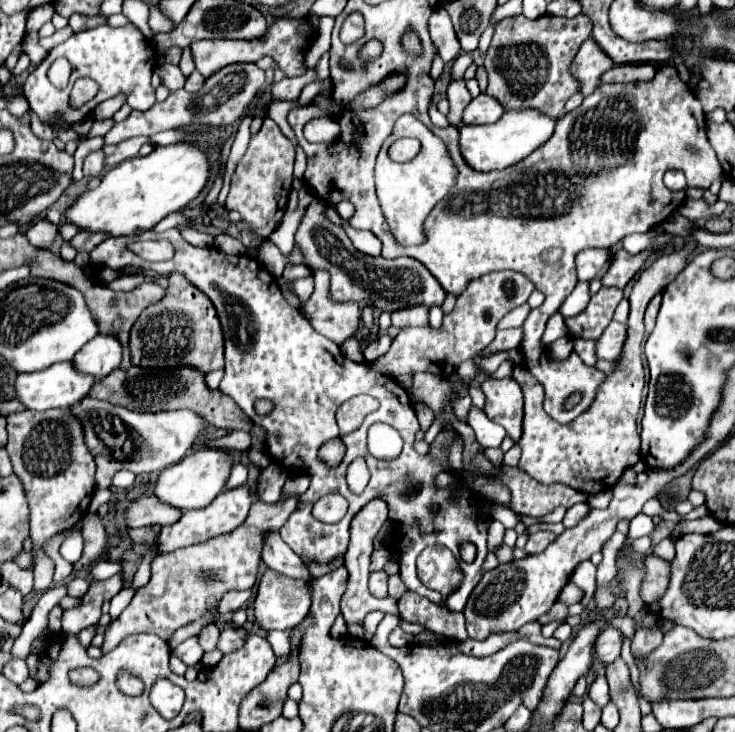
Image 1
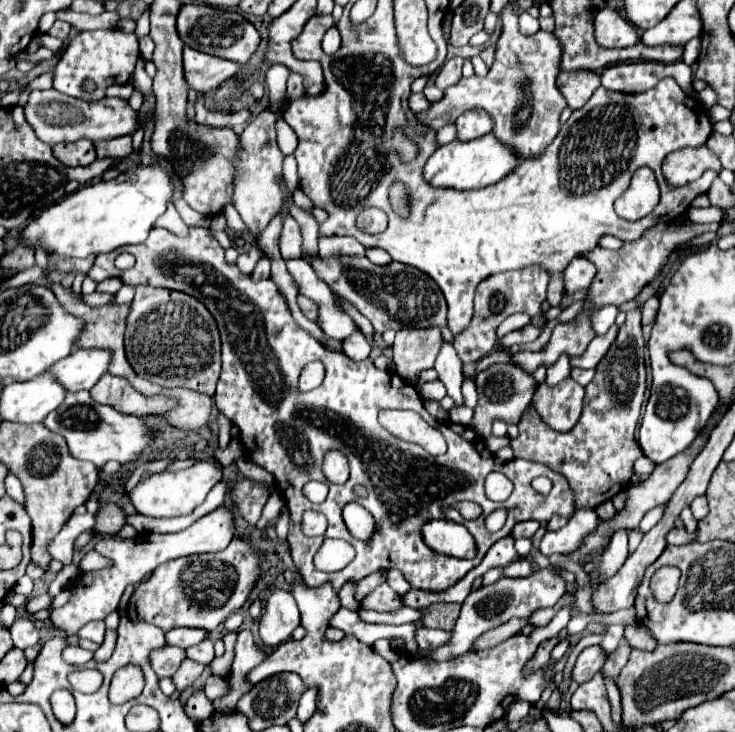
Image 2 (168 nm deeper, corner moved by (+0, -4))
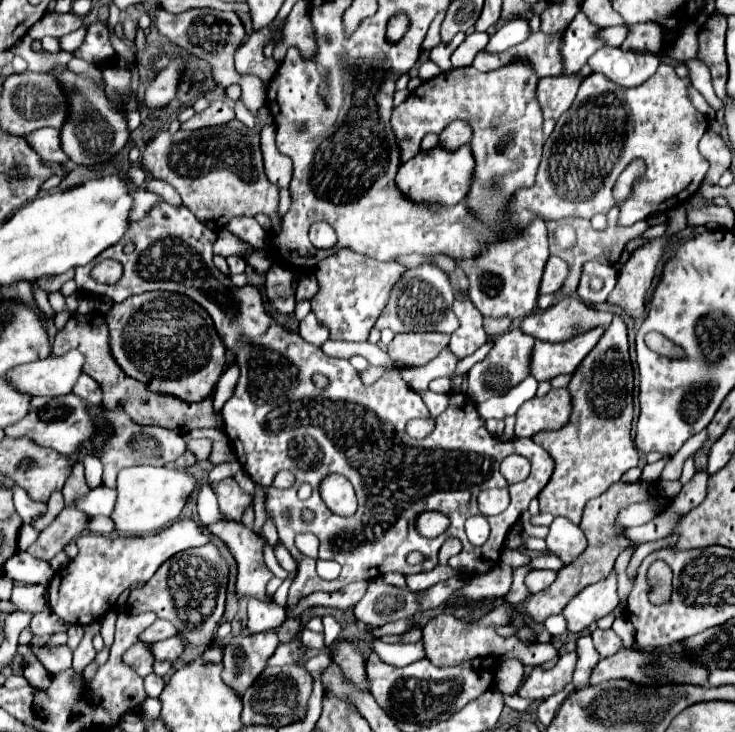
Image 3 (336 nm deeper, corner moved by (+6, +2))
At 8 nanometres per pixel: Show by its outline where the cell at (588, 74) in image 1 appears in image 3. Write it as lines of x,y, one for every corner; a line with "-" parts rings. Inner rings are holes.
558,75
538,81
538,101
544,119
558,119
572,105
582,79
582,75

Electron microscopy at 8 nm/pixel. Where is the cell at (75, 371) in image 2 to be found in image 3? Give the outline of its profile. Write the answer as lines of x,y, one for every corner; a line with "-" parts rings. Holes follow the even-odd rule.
76,349
56,357
50,355
40,361
32,361
28,365
20,365
6,377
14,381
14,385
22,393
32,395
66,395
74,389
76,379
82,375
84,355

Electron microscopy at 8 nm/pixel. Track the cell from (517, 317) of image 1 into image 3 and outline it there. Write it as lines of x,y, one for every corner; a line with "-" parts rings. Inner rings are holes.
484,317
484,331
488,337
498,337
506,329
510,329
510,325
512,325
512,321
508,317
500,317
500,319

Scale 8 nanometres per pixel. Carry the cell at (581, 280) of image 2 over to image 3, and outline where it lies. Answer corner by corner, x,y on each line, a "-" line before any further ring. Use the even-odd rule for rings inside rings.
550,257
546,263
546,269
544,269
540,293
558,293
564,285
568,273
570,273
570,267
566,261
562,261
560,257

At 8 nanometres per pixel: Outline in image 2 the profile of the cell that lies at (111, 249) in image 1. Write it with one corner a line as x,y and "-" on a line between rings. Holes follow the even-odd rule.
154,227
150,231
150,237
146,239
146,243
142,245
132,245
132,247
124,247
126,253
132,253
136,257
136,265
128,271
118,271
114,267
114,259
122,253
120,249
106,253
106,255
98,255
94,267
90,269
88,277
94,279
96,283
104,281
104,279
112,279
118,277
122,279
124,285
150,285
150,287
166,287
166,289
174,289
174,291
182,291
188,295
194,295
196,299
200,299
208,311
214,315
218,329
220,329
220,337
222,337
222,375
216,387
216,395
214,395
214,403
218,407
218,411
230,419
232,425
236,425
240,429
240,441
244,445
246,455
260,465
262,469
270,471
276,479
276,485
280,489
280,493
286,499
286,507
290,511
290,533
288,533
288,545
290,545
290,553
294,559
294,565
298,569
298,573
302,575
302,581
308,587
320,587
322,583
330,583
334,587
334,591
338,593
346,583
356,583
364,577
368,577
374,571
388,571
388,569
398,569
406,581
414,587
414,589
432,589
432,591
444,591
450,585
454,585
456,581
460,581
470,569
474,569
476,565
480,565
482,557
486,555
486,551
500,539
508,537
512,533
512,527
520,521
528,521
528,519
536,519
536,521
548,521
554,513
558,515
570,515
574,511
574,499
572,499
572,491
568,487
568,481
558,475
556,471
552,471
550,467
542,465
542,463
534,463
528,459
512,459
508,463
498,463
494,459
494,455
488,451
484,439
474,433
472,427
468,425
460,425
460,423
452,423
452,421
444,421
444,423
436,423
428,411
422,405
422,397
416,391
414,385
410,385
406,379
402,379
398,373
394,371
380,371
372,365
370,359
364,361
352,361
348,359
344,353
334,353
324,349
308,331
304,331
290,315
290,309
284,301
284,297
278,293
276,285
272,279
254,283
250,279
250,275
244,275
238,271
236,265
228,265
224,261
224,249
220,247
220,243
210,235
210,229
206,227
192,227
190,233
186,237
178,237
172,235
166,229
158,229
-
310,361
322,361
326,365
326,379
324,383
308,393
298,393
298,377
300,371
306,363
-
382,409
412,409
416,413
422,415
422,419
434,427
438,427
438,431
442,431
442,435
446,437
448,443
448,451
442,457
432,457
428,455
420,445
396,439
390,431
386,431
380,423
378,423
378,411
-
344,437
352,439
352,445
348,445
344,441
-
328,451
340,451
346,455
346,459
350,461
350,479
344,485
334,485
328,483
324,479
322,473
322,461
326,457
-
386,453
400,453
400,455
386,455
-
492,471
500,471
504,473
512,483
514,483
514,493
502,501
490,501
484,493
484,479
488,473
-
538,475
546,475
552,479
554,487
552,491
544,497
540,495
530,483
534,477
-
308,481
324,481
330,485
330,493
328,499
320,505
310,503
304,493
302,487
-
362,485
366,487
366,497
362,499
362,505
372,511
372,517
376,521
376,531
374,537
370,537
370,541
362,541
362,539
354,539
350,535
350,531
346,529
344,521
342,521
342,507
350,501
356,501
354,495
354,487
-
458,501
474,501
478,505
482,505
482,517
476,521
466,521
456,509
454,503
-
446,503
446,505
444,505
-
306,509
312,511
320,511
328,517
328,531
324,537
306,537
300,531
300,519
302,513
-
496,509
506,509
508,511
508,519
504,523
504,527
496,533
490,533
484,525
484,519
496,511
-
432,519
450,519
456,523
462,523
474,537
476,541
476,557
474,559
456,559
450,555
440,555
436,551
432,551
420,535
420,529
424,523
432,521
-
332,537
332,539
344,539
348,541
354,549
356,549
356,557
352,563
348,563
342,571
336,573
322,573
314,567
314,555
316,551
322,547
324,539

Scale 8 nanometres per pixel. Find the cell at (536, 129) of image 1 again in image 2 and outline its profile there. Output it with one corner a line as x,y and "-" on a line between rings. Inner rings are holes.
488,133
488,135
468,141
468,143
462,143
456,139
444,147
436,149
436,153
430,155
430,159
426,161
424,179
432,187
442,187
442,189
456,189
456,191
482,189
482,187
488,187
488,185
500,181
508,173
512,173
516,163
518,163
516,153
510,151
510,147
506,147
504,143
500,143
492,133

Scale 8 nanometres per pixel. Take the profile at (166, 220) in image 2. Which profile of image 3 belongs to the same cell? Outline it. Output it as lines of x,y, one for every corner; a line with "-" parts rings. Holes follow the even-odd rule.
136,187
132,191
132,197
136,201
136,205
132,205
132,221
144,219
152,211
152,207
156,203
162,203
164,201
160,195
156,195
156,193
152,193
152,191
144,189
144,187

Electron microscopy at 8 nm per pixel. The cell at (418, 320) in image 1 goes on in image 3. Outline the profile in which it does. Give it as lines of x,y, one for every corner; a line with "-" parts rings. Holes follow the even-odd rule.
398,333
388,345
388,355
396,361
420,367
432,361
444,345
448,345
448,335
444,333

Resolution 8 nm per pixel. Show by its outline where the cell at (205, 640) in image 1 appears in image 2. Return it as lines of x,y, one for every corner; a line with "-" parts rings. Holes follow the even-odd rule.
174,629
174,631
166,633
166,643
188,649
188,647
200,643
204,639
204,635
206,635
204,629

